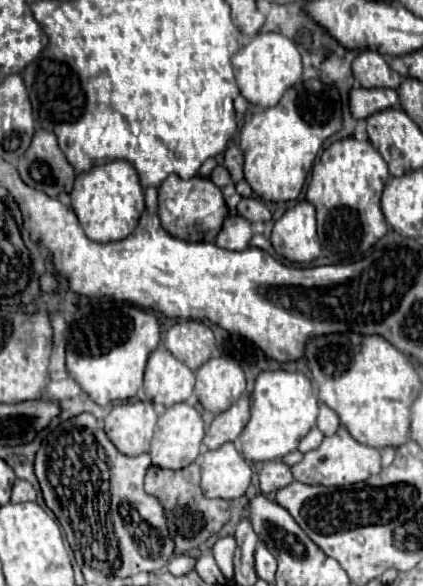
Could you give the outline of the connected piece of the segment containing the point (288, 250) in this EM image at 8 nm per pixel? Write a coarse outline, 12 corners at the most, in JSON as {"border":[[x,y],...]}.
{"border":[[306,200],[274,224],[274,250],[294,264],[320,256],[314,206]]}

